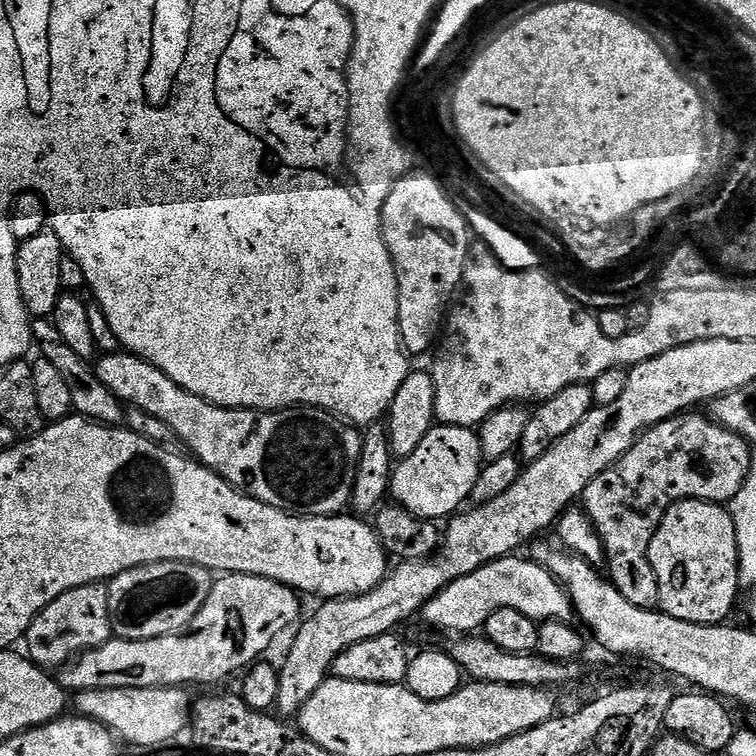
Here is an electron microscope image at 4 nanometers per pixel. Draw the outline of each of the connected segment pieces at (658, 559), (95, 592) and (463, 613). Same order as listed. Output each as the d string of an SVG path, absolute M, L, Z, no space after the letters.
M680 500L670 506L650 542L648 557L658 574L660 608L666 614L695 624L723 624L729 619L742 585L734 518L725 505Z
M87 584L74 590L66 590L62 598L54 598L54 602L46 606L46 610L32 619L26 637L26 655L39 668L59 670L71 664L81 652L89 652L91 648L102 646L111 639L113 634L108 584Z
M519 555L504 556L490 562L446 586L437 596L424 604L422 619L432 628L452 634L476 634L494 614L494 610L509 608L526 614L537 622L545 620L571 621L574 609L564 587L547 570L531 558L519 560Z

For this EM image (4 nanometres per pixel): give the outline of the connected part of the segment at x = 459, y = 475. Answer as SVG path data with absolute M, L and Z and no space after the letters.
M449 424L434 426L430 434L422 438L418 450L403 457L393 467L391 499L418 518L433 522L440 522L440 519L443 521L459 513L462 506L469 503L483 460L484 451L480 438L473 429Z

